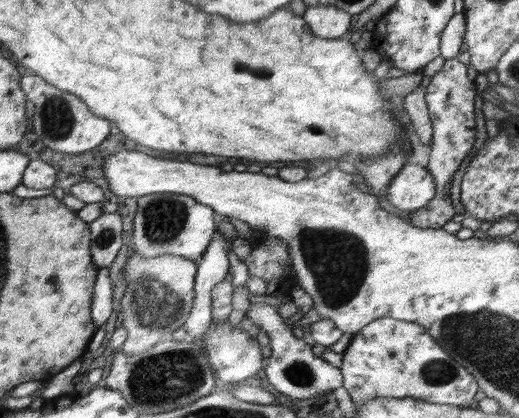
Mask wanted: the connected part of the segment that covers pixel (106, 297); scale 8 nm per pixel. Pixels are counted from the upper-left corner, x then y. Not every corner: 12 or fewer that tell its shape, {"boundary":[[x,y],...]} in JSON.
{"boundary":[[108,267],[96,276],[94,334],[110,318],[114,295]]}

